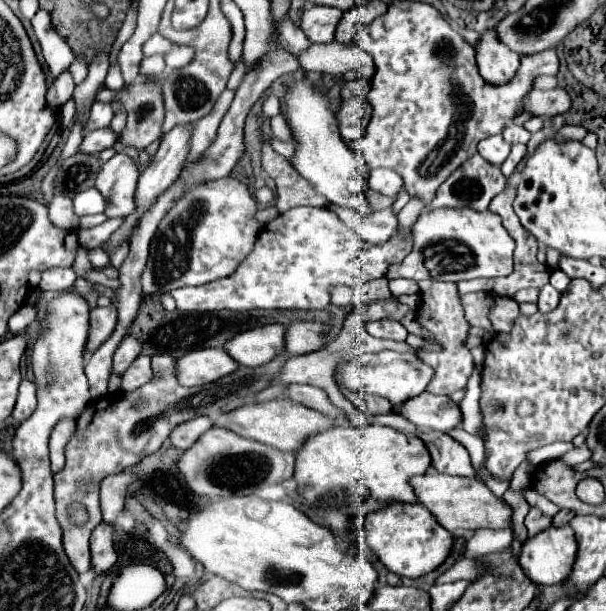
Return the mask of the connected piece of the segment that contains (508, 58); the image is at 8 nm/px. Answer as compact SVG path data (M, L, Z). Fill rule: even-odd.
M494 29L484 31L474 45L476 51L476 63L480 69L480 75L494 85L506 83L514 77L518 69L518 53L512 49L506 49L502 41L498 41L498 35Z

